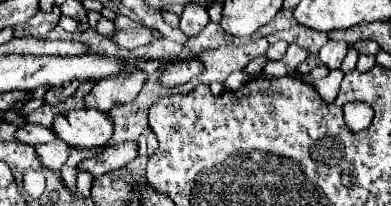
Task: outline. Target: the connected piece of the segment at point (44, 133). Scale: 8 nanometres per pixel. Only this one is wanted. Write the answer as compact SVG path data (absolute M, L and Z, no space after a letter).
M28 123L26 127L18 129L16 139L22 141L22 143L28 143L28 145L44 145L44 143L56 141L58 137L56 137L56 133L52 133L52 129L48 129L48 127Z

